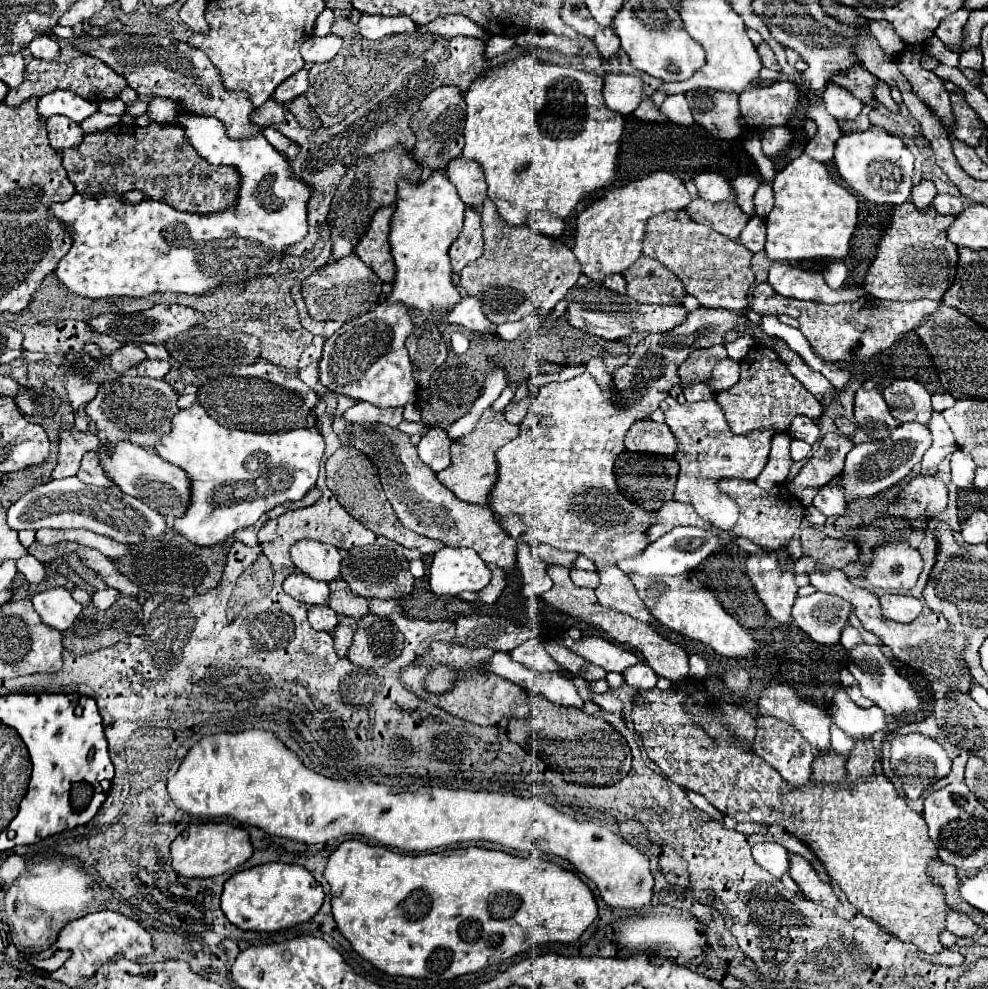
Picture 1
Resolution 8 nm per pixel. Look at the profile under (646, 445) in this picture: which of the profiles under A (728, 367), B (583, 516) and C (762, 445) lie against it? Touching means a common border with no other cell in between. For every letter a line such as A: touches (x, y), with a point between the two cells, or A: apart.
A: apart
B: touches (629, 428)
C: touches (673, 437)

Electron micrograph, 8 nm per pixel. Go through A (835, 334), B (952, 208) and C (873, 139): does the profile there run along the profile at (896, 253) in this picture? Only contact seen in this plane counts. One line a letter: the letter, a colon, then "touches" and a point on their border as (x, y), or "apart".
A: touches (900, 301)
B: touches (941, 212)
C: touches (901, 203)

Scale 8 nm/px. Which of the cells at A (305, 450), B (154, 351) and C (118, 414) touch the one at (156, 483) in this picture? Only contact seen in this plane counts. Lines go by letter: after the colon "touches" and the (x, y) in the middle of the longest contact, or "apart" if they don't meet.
A: touches (181, 470)
B: apart
C: touches (129, 442)

